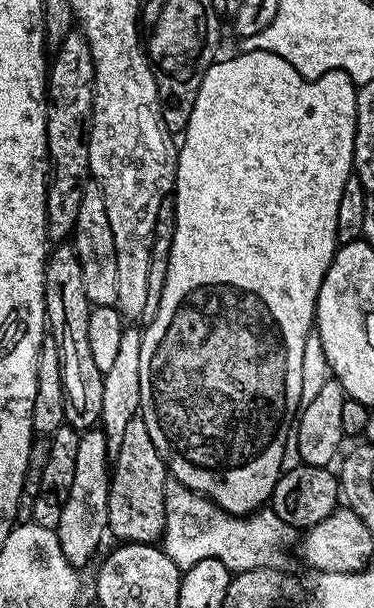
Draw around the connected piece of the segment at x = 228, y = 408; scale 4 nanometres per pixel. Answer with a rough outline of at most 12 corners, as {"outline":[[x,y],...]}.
{"outline":[[242,51],[178,147],[140,345],[167,472],[269,500],[358,87]]}

